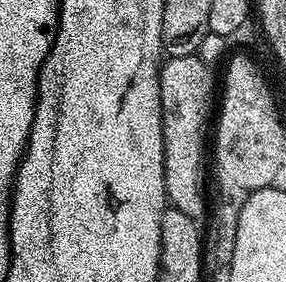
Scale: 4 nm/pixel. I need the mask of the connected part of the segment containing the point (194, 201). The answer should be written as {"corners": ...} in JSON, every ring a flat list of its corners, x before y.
{"corners":[[196,54,187,56,166,57,161,64,161,73,159,74,159,88,161,89,161,115,163,116,163,156,165,157,165,196,168,205,179,212,187,212,187,216,201,220,206,217,207,204,205,208,205,125,210,125,211,114,209,118,209,109,215,106,215,90,213,94,213,73,210,66,197,57]]}

